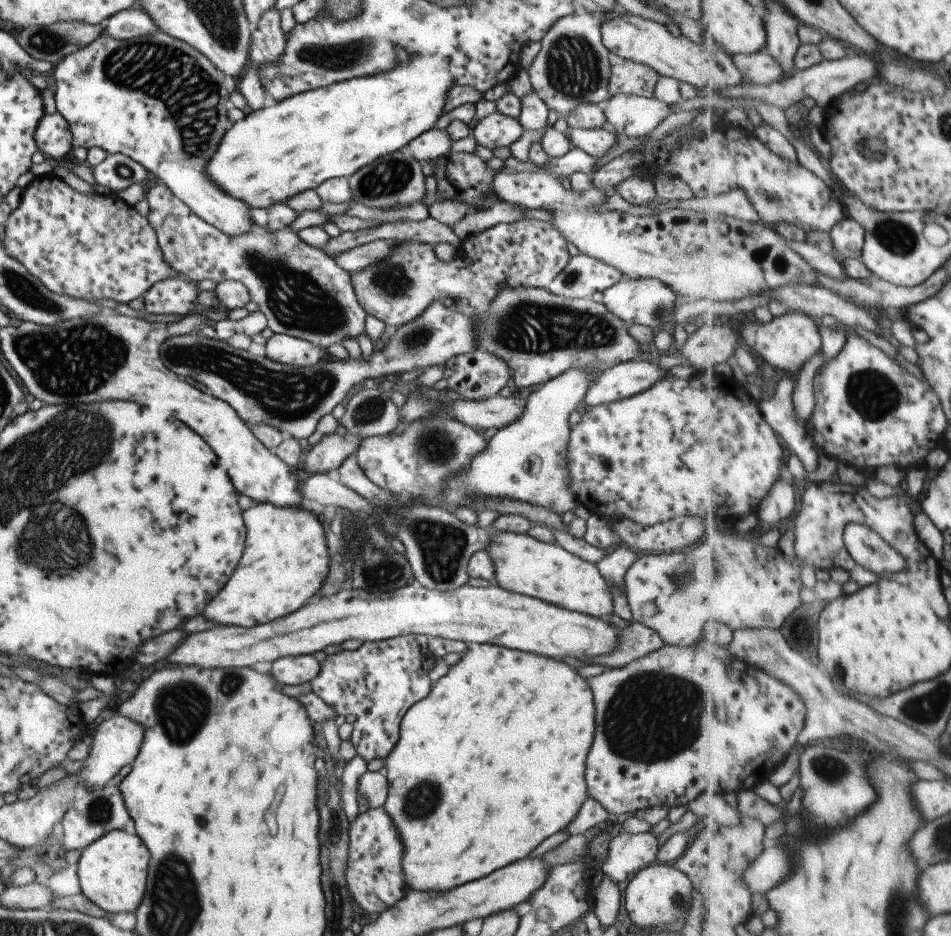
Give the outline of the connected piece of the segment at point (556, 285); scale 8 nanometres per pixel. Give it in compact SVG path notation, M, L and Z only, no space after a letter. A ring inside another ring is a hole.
M579 253L569 258L567 266L561 269L546 289L568 299L585 299L593 292L603 292L621 278L623 275L614 266L607 266Z

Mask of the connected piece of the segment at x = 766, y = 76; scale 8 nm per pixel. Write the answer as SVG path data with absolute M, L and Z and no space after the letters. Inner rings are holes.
M763 48L761 53L752 55L741 53L733 58L745 80L753 84L769 86L785 77L783 66L771 56L769 48Z

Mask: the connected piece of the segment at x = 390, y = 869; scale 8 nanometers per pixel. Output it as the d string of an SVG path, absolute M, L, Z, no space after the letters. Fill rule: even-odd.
M382 806L369 808L355 816L347 826L347 858L345 858L345 884L351 898L361 910L371 914L381 914L391 904L395 904L406 893L401 872L403 846L397 838L397 830Z

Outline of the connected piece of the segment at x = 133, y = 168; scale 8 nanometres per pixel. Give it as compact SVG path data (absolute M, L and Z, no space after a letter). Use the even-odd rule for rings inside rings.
M107 153L106 157L99 164L90 167L90 170L95 184L115 193L147 178L147 171L138 162L119 153Z

